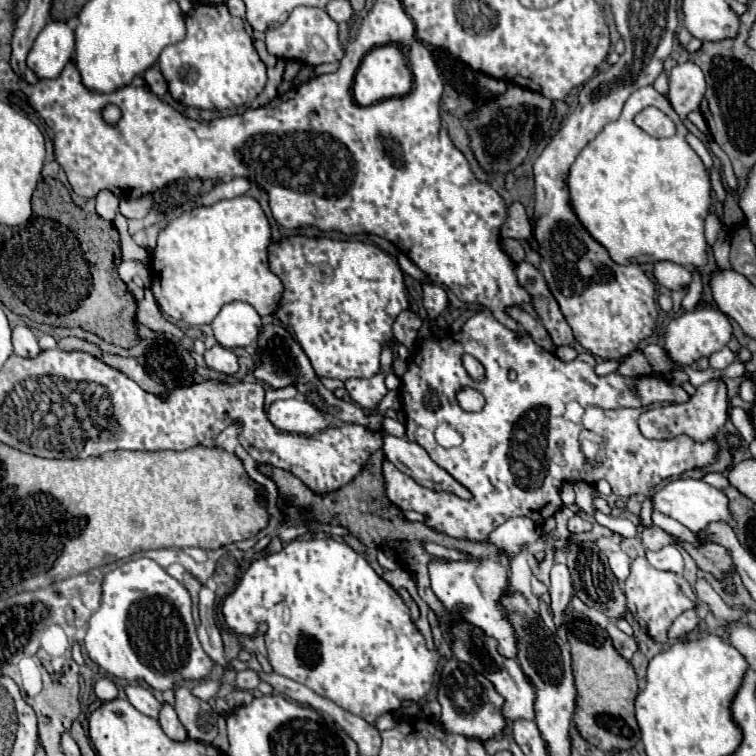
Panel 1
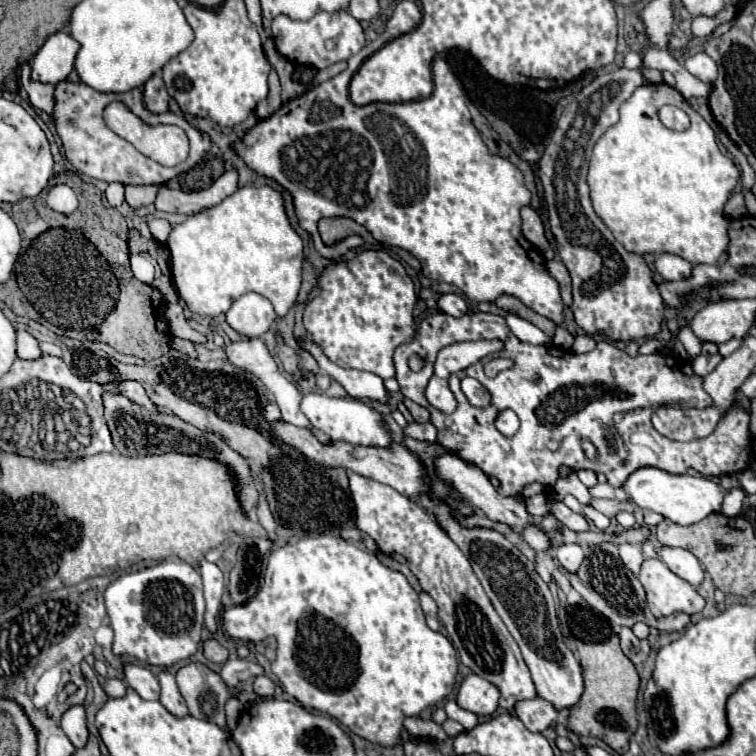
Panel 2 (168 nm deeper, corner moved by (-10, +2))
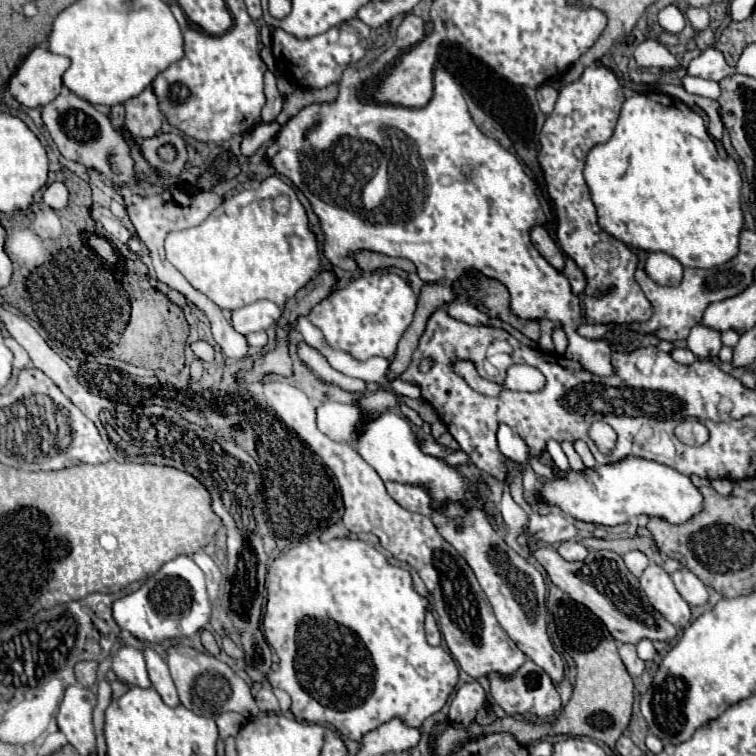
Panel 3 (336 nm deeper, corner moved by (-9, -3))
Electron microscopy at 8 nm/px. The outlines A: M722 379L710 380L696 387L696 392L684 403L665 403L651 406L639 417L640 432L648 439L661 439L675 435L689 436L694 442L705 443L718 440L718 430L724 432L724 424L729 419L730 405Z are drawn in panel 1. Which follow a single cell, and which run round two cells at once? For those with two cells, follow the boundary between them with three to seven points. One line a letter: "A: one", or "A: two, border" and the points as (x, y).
A: one

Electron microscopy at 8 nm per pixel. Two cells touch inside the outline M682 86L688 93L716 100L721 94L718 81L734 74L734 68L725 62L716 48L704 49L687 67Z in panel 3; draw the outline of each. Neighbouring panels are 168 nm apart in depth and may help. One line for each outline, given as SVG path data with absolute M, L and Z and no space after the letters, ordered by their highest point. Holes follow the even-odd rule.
M716 48L704 49L687 67L687 76L700 77L708 81L721 81L734 74L734 68L725 62L723 53Z
M685 76L682 86L688 93L716 100L721 94L718 82L700 79L700 77Z

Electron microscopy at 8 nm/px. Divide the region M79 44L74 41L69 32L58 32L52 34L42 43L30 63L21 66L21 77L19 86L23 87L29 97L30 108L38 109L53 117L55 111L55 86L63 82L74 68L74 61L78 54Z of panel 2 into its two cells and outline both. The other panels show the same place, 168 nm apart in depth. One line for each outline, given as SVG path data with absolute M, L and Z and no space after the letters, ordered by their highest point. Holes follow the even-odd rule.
M69 32L52 34L30 59L30 79L55 87L72 72L78 50L79 44Z
M29 63L21 66L21 77L19 86L23 87L29 97L28 104L30 108L38 109L53 117L55 111L55 87L53 84L41 84L30 79Z

